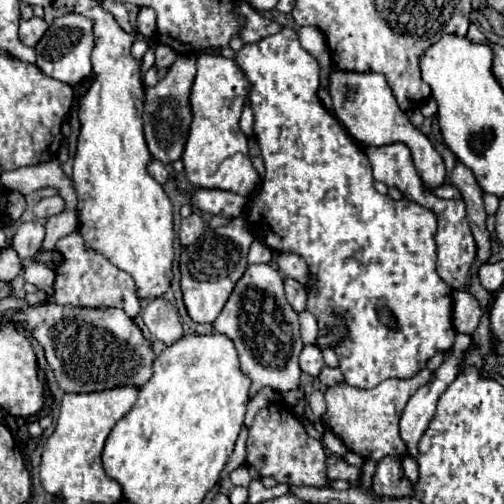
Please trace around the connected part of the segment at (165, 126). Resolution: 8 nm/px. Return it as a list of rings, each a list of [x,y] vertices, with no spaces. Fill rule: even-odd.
[[[180,55],[168,73],[154,85],[146,87],[146,101],[144,101],[144,137],[148,151],[154,159],[162,163],[174,163],[182,157],[190,123],[192,123],[192,109],[190,109],[190,89],[196,77],[196,57]]]

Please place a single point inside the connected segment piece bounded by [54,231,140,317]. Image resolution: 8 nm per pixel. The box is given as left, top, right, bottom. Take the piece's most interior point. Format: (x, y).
(85, 278)

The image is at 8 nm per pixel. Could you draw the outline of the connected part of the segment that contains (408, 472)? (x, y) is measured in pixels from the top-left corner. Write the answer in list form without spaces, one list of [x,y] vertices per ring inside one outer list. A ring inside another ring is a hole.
[[[409,455],[402,458],[402,468],[404,475],[413,485],[418,481],[418,464],[417,461]]]

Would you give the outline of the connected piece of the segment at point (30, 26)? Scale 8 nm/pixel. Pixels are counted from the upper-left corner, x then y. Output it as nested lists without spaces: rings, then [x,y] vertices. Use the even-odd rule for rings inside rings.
[[[40,17],[20,21],[20,41],[28,47],[34,47],[40,41],[40,37],[46,33],[46,29],[48,29],[48,25]]]

